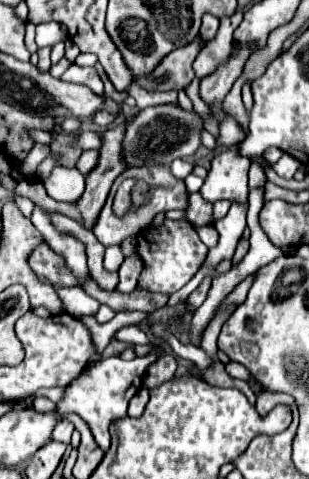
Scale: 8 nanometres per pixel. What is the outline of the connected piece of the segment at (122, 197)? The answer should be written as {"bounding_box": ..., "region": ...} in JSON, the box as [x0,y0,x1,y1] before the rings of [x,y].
{"bounding_box":[114,181,134,215],"region":[[[128,181],[126,187],[120,187],[120,191],[116,193],[116,199],[114,199],[114,211],[116,215],[124,215],[126,209],[130,207],[130,189],[134,187],[134,181]]]}

